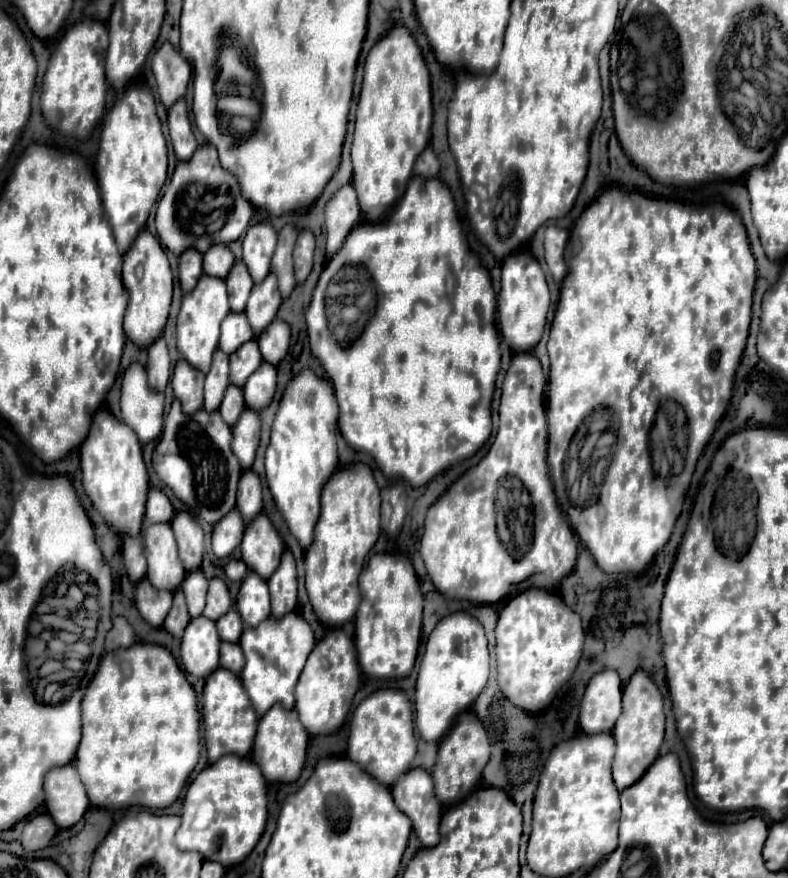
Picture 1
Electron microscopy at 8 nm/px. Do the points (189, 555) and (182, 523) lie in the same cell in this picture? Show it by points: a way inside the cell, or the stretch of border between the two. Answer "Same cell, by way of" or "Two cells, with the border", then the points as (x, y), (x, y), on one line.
Same cell, by way of (187, 555)

